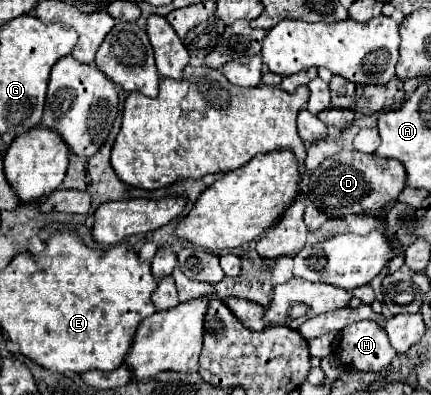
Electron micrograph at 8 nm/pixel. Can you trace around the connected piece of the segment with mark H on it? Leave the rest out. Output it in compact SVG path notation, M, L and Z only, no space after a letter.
M358 321L342 329L338 355L342 363L356 371L380 371L396 355L386 331L376 321Z

